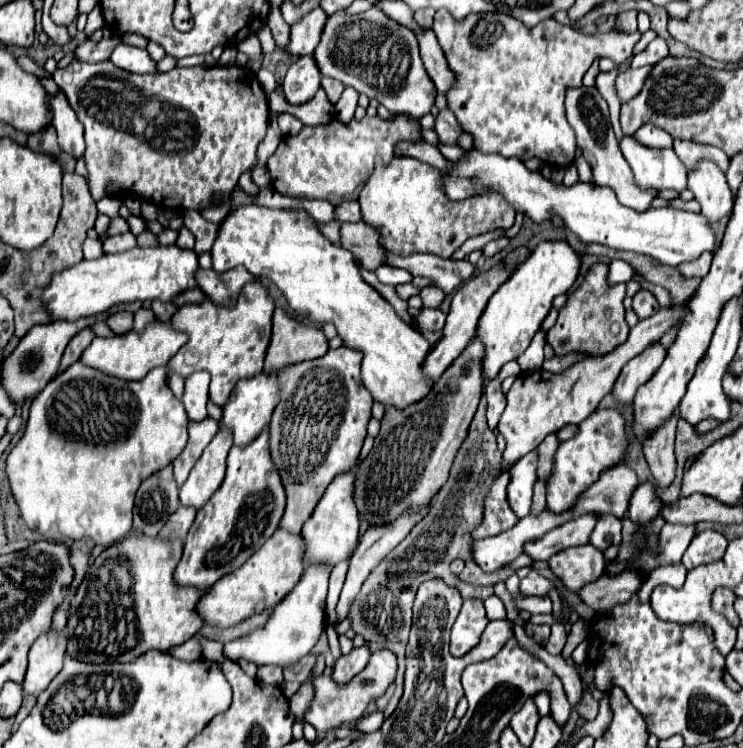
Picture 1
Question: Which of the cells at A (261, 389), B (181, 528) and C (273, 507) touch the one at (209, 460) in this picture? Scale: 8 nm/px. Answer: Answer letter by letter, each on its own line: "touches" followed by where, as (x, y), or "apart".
A: touches (231, 432)
B: touches (188, 505)
C: touches (222, 480)

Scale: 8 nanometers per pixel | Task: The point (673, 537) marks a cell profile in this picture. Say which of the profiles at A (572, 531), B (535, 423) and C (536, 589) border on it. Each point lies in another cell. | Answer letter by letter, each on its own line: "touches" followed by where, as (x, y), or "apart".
A: apart
B: apart
C: apart

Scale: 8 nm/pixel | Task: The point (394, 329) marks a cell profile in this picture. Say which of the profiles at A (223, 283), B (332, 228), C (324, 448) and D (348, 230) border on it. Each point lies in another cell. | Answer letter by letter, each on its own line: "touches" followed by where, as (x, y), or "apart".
A: touches (235, 267)
B: touches (324, 235)
C: touches (359, 370)
D: touches (350, 253)

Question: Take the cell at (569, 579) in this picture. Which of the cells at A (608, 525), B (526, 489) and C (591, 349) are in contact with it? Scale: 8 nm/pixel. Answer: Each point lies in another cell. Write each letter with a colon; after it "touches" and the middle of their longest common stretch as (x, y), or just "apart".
A: touches (594, 546)
B: apart
C: apart

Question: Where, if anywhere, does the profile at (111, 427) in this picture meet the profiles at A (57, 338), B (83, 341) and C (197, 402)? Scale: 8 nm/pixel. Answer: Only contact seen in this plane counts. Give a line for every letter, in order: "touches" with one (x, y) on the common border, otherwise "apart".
A: touches (45, 385)
B: touches (68, 367)
C: touches (185, 410)

